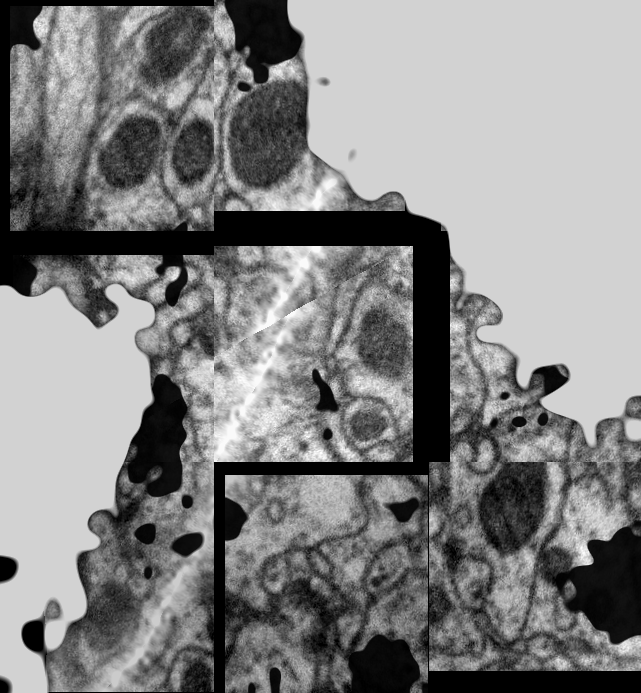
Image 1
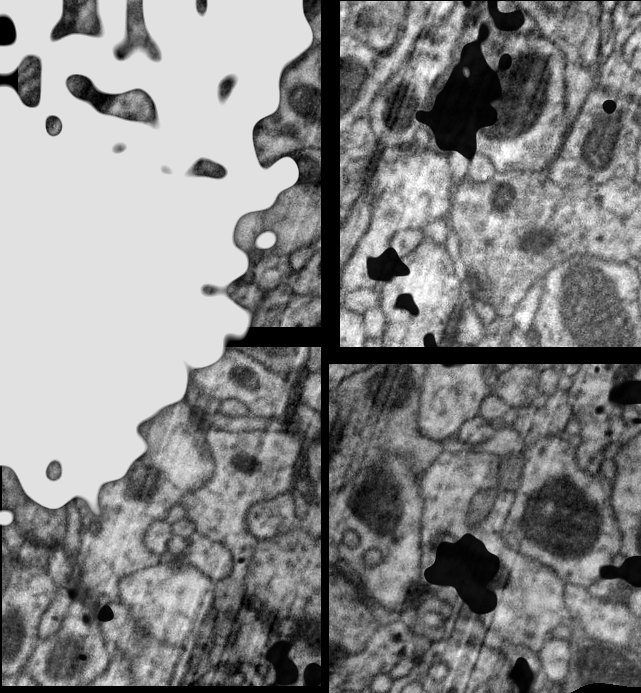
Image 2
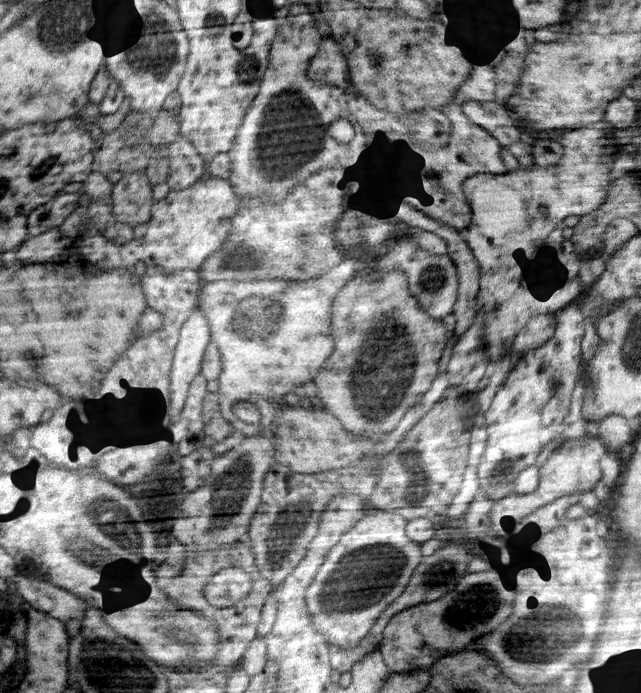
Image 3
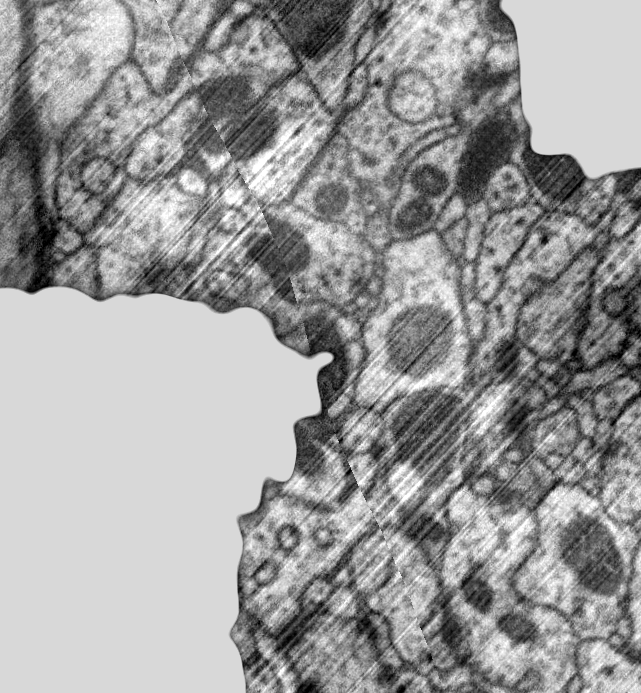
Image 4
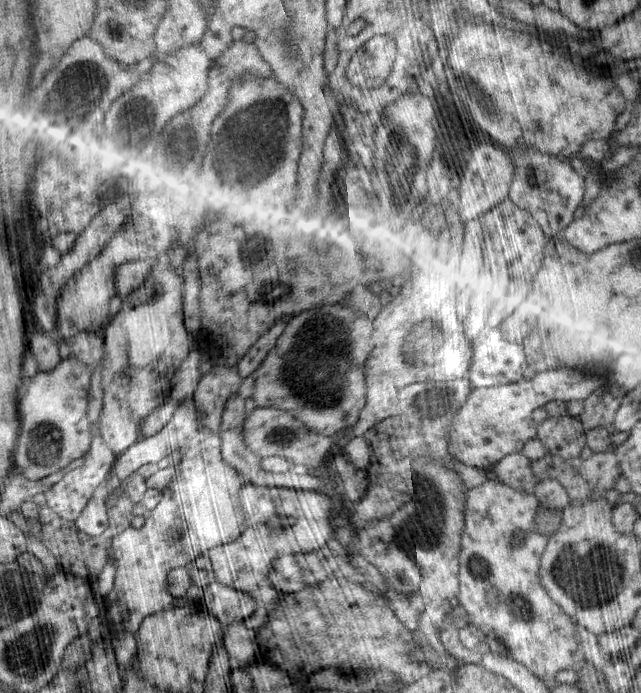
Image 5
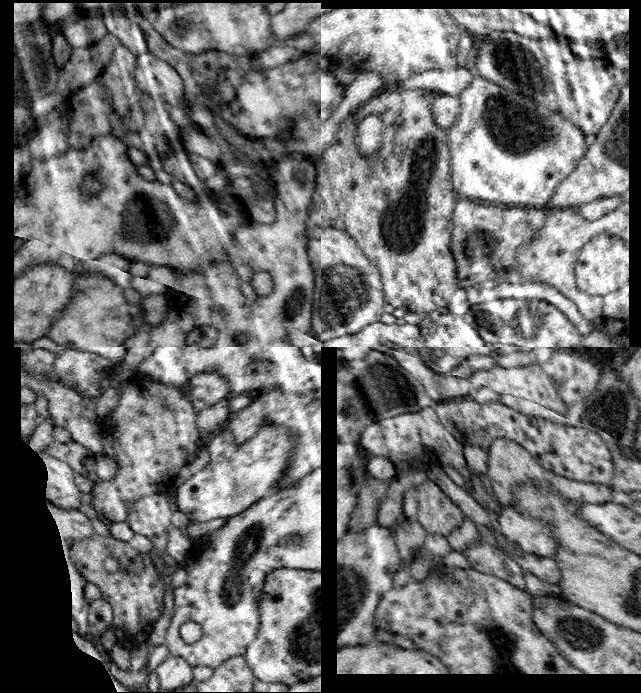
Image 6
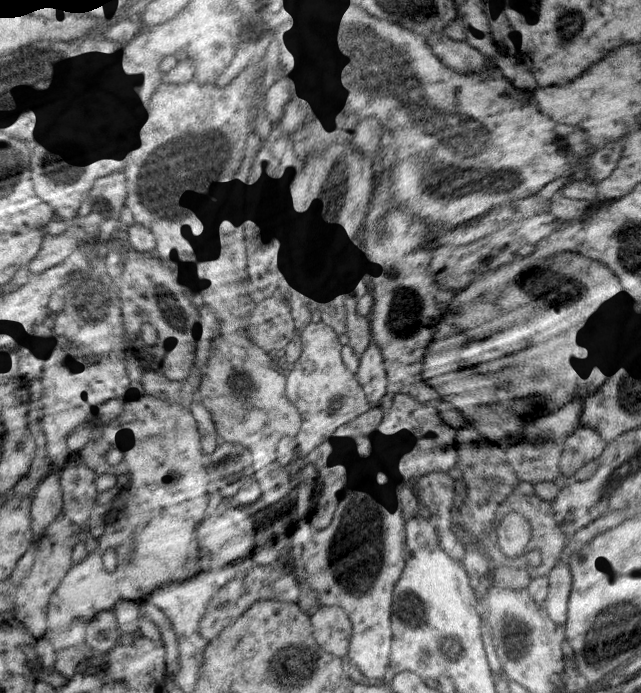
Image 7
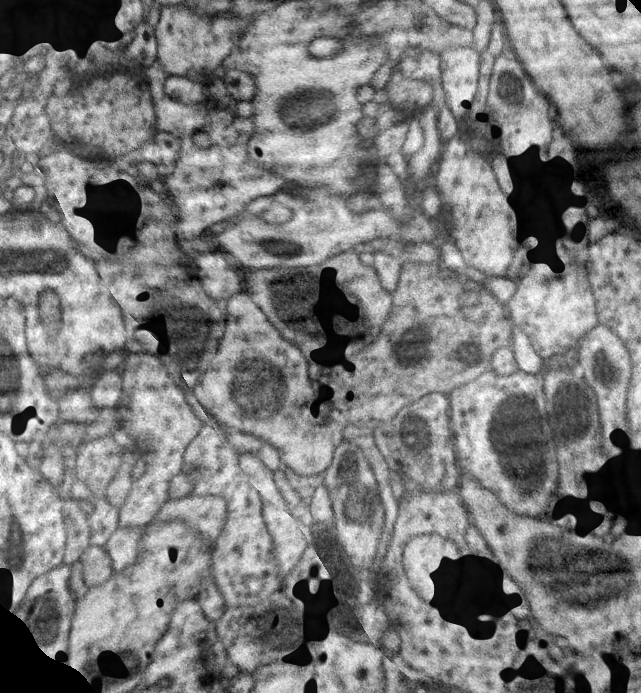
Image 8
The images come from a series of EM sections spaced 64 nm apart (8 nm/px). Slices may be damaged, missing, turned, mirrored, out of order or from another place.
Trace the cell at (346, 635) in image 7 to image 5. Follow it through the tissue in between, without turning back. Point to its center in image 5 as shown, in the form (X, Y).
(406, 609)

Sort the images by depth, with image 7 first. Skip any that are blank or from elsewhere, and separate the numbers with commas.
7, 1, 3, 5, 2, 8, 6, 4

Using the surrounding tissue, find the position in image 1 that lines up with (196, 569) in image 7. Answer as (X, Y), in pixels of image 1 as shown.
(359, 520)

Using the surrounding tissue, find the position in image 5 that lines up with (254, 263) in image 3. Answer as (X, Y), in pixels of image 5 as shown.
(423, 395)

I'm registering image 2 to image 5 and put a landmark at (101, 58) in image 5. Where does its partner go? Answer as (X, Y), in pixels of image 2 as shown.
(356, 53)

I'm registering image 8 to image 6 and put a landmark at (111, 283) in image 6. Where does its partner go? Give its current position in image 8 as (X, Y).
(222, 56)

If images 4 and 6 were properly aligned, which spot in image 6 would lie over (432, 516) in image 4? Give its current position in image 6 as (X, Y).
(309, 459)

